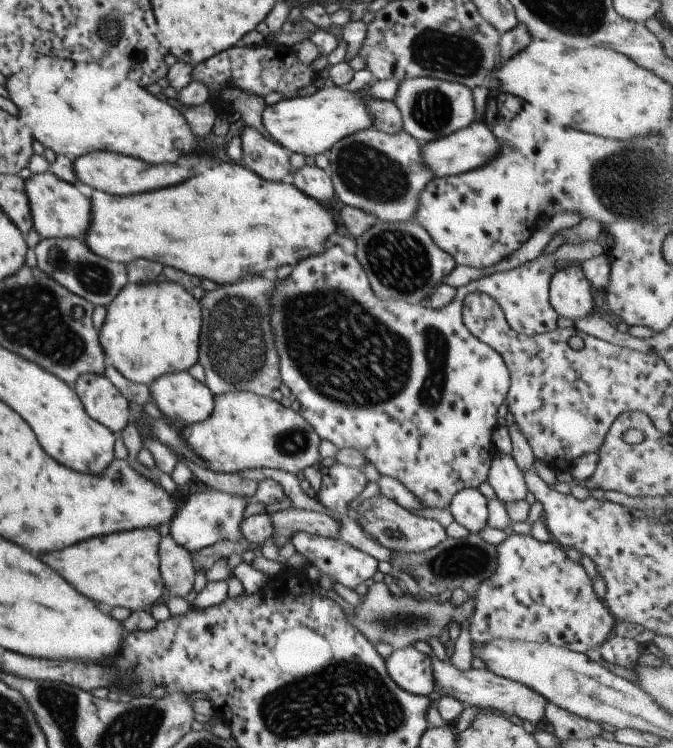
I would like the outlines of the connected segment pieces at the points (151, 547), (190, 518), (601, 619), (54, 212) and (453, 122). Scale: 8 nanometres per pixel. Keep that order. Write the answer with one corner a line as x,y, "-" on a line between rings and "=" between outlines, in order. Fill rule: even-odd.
150,528
125,531
123,534
105,538
105,542
101,538
89,538
75,546
67,546
63,550
43,554
43,556
39,556
39,562
43,562
45,566
51,566
51,570
55,570
67,584
75,586
75,590
79,590
85,598
95,598
95,602
103,600
107,606
123,606
129,610
139,610
139,608
163,601
165,597
165,588
158,569
160,538
157,530
=
212,488
202,491
187,489
174,517
168,523
168,535
177,546
189,553
211,546
219,540
237,541
242,538
239,529
244,503
251,500
229,496
=
509,534
496,544
494,573
485,577
472,592
472,613
469,617
470,646
477,647
487,640
547,643
557,648
587,654
599,648
613,633
616,622
604,601
591,587
589,576
583,565
565,555
562,546
550,537
547,541
537,540
532,535
=
49,171
32,174
24,180
32,227
41,239
78,238
87,232
90,224
90,198
86,190
58,179
=
431,77
401,79
392,103
399,111
402,130
419,144
437,140
467,126
474,112
468,86

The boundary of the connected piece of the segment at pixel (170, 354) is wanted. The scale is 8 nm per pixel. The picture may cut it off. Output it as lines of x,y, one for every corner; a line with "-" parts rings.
171,282
129,284
106,306
98,343
107,360
131,383
147,385
158,376
191,368
198,359
201,309
181,286

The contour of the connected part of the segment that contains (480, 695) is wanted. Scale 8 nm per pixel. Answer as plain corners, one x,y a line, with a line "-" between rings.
435,656
428,657
432,662
434,690
441,692
441,697
449,694
449,696
453,696
459,702
462,702
464,706
493,708
493,710
499,710
507,716
517,716
522,721
529,722
529,725
539,722
544,715
544,708
548,701
539,693
508,678
493,674
485,666
473,664
470,669
459,672
459,670
455,670
451,663
440,662

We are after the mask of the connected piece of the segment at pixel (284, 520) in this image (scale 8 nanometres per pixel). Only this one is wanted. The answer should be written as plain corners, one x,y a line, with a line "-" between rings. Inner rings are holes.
308,510
275,511
270,514
274,533
261,544
260,551
267,560
278,559
278,549
289,542
294,532
306,532
323,538
339,539
339,522
325,512

